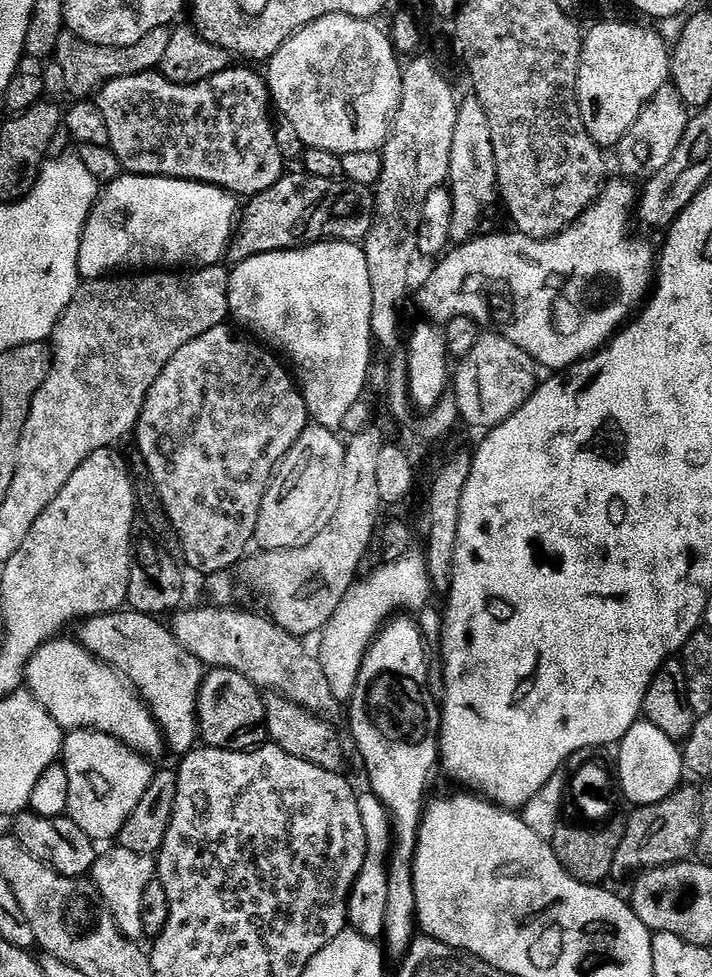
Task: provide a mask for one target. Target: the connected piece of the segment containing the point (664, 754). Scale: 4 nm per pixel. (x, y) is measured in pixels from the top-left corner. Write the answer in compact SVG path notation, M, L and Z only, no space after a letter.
M639 720L627 731L618 751L620 780L627 794L637 807L660 804L681 787L682 776L686 774L684 756L679 743L649 720Z

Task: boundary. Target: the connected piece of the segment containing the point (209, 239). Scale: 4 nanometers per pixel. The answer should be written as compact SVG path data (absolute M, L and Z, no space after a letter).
M121 174L118 179L111 181L108 188L100 196L97 204L91 205L92 213L84 227L80 253L78 254L78 270L81 281L103 280L109 274L119 273L121 270L195 270L198 268L211 268L219 265L223 256L227 257L230 252L230 245L234 235L234 229L238 224L238 203L237 197L225 188L216 188L213 184L200 184L196 180L175 180L169 176L133 176Z

